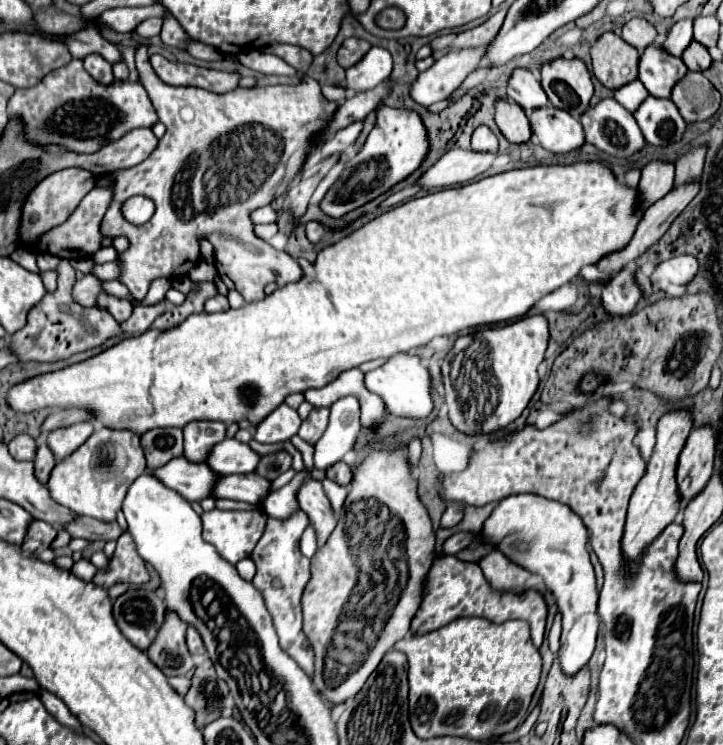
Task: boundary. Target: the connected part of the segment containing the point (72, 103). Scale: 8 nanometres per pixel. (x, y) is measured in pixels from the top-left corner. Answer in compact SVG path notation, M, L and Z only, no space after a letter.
M81 59L49 73L41 85L17 89L9 99L7 113L9 117L21 117L31 141L39 145L59 143L77 153L99 151L105 143L117 141L133 129L153 127L159 121L141 83L113 81L113 85L101 85L83 69Z

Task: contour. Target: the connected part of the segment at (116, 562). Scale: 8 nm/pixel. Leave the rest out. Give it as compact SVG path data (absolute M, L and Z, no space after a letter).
M123 533L117 539L117 549L115 549L113 559L109 561L109 569L99 571L93 583L101 587L109 587L113 583L141 585L147 579L149 579L149 573L145 569L145 561L141 561L141 557L137 555L133 537L129 533Z

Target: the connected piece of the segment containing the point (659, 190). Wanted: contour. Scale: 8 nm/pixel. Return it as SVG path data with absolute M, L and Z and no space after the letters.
M651 161L641 171L641 181L637 185L637 211L647 209L657 199L667 195L673 187L673 173L675 167L663 161Z

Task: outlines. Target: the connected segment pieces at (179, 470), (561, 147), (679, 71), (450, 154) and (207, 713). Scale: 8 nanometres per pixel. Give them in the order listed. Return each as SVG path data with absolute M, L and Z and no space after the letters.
M177 457L153 473L187 501L213 497L213 485L217 485L217 473L213 473L205 463L191 463L185 457Z
M547 105L529 113L529 121L533 135L551 153L567 155L585 145L583 125L567 111Z
M659 45L645 49L639 61L639 81L645 89L659 99L669 99L671 89L681 77L685 77L687 67L681 59L665 53Z
M471 149L447 151L433 167L423 171L415 185L425 189L441 189L457 183L469 183L479 173L487 171L497 153L475 153Z
M205 661L195 669L191 689L185 695L185 703L195 711L197 729L203 729L209 725L209 721L217 721L221 717L227 695L229 687L223 679L217 677L211 661Z

